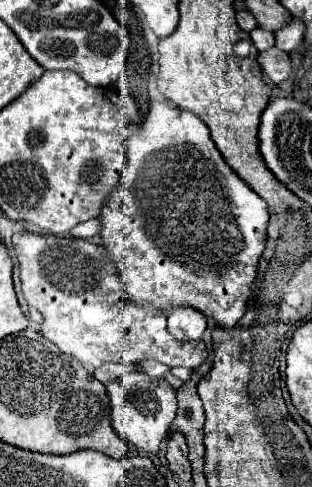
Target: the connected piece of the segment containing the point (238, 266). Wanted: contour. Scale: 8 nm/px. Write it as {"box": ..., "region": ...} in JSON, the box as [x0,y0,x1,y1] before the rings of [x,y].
{"box":[98,102,270,328],"region":[[[154,102],[150,106],[148,116],[140,124],[138,134],[132,134],[126,140],[124,148],[126,148],[126,168],[120,176],[116,190],[110,194],[110,198],[102,206],[98,220],[100,220],[102,246],[106,248],[108,256],[114,260],[114,264],[118,268],[118,276],[122,280],[126,298],[130,302],[134,302],[136,306],[158,312],[162,316],[170,316],[170,312],[176,310],[178,306],[192,306],[194,310],[202,312],[206,318],[212,318],[216,328],[234,328],[240,322],[240,318],[246,314],[248,298],[252,292],[252,282],[256,280],[258,262],[260,262],[260,256],[266,246],[266,228],[268,228],[268,218],[270,218],[266,202],[246,182],[242,182],[242,178],[238,178],[238,174],[234,174],[234,170],[230,170],[230,166],[222,158],[220,150],[214,146],[214,140],[210,138],[208,126],[194,112],[186,112],[174,104]]]}

